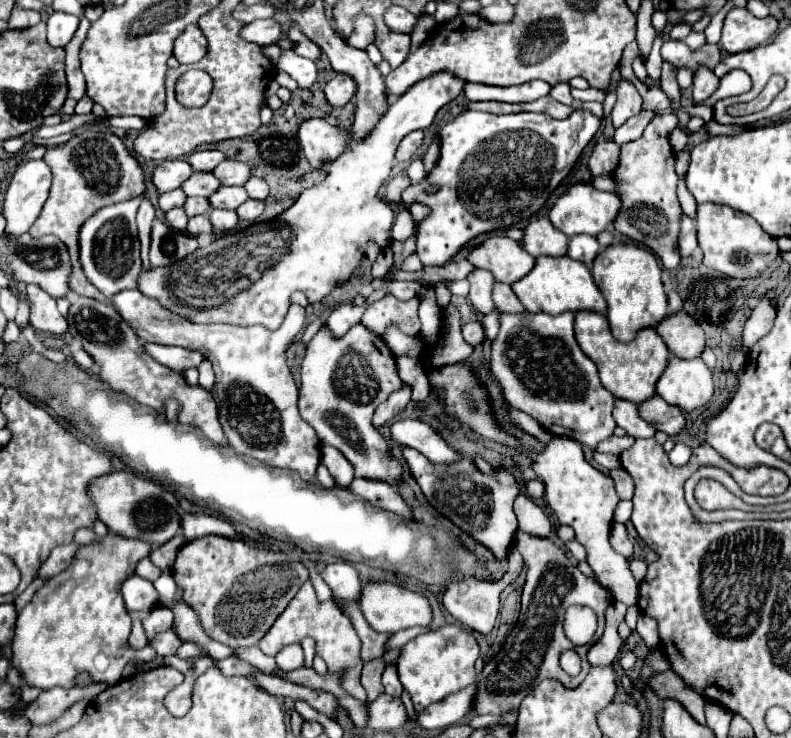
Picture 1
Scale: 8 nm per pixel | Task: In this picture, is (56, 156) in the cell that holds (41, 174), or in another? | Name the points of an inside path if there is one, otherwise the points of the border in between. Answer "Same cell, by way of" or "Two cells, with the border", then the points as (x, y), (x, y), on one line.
Two cells, with the border (29, 232), (33, 223), (41, 214), (43, 205), (47, 202), (52, 185), (52, 171), (44, 159)

